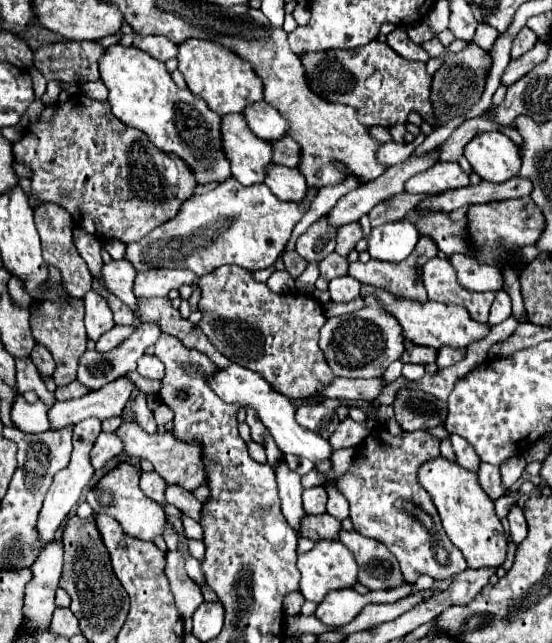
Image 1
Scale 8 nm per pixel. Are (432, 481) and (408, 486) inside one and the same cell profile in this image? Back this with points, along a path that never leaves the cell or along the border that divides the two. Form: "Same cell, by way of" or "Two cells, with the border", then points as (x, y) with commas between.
Two cells, with the border (440, 455), (423, 462), (418, 471), (418, 481), (431, 495), (449, 540), (463, 555)

